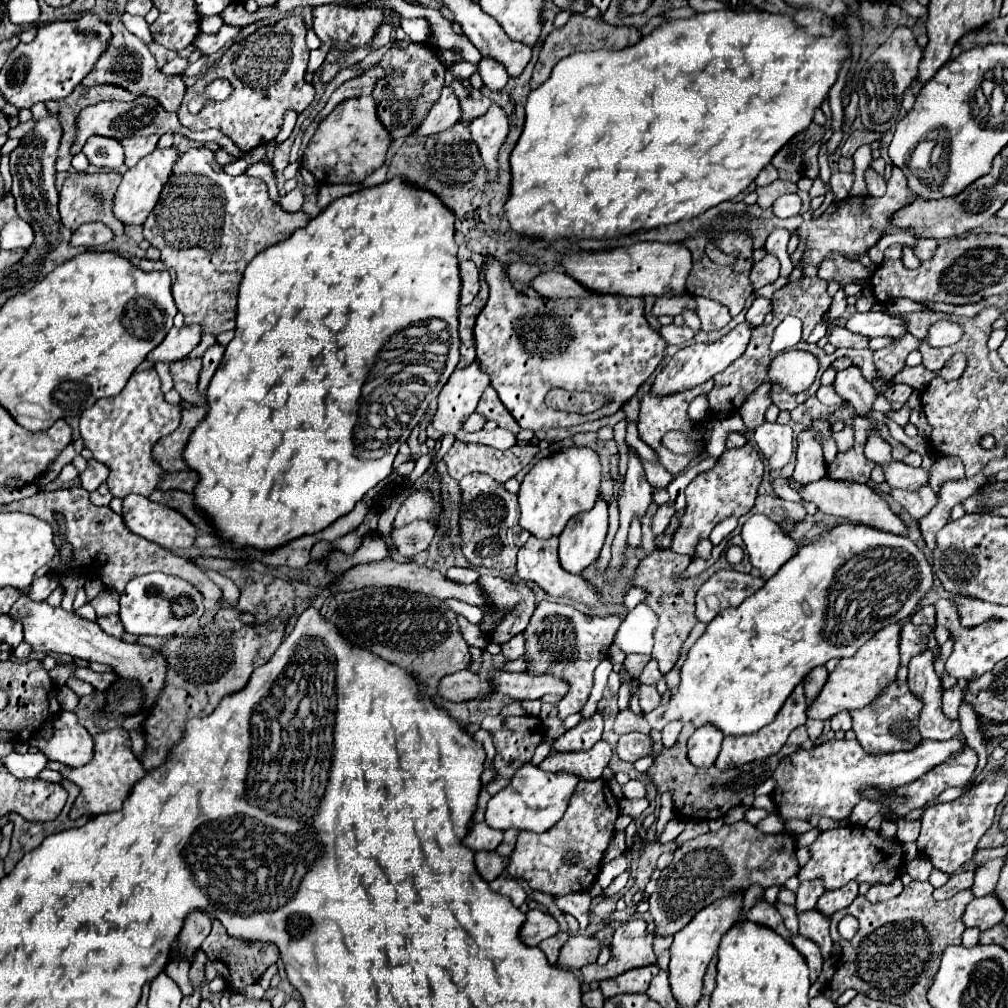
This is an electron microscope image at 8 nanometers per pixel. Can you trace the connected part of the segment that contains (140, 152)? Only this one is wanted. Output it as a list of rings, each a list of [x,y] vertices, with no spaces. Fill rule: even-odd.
[[[150,135],[150,137],[126,137],[122,141],[122,147],[126,151],[126,165],[132,167],[136,165],[144,155],[148,155],[152,149],[156,149],[158,143],[158,135]]]

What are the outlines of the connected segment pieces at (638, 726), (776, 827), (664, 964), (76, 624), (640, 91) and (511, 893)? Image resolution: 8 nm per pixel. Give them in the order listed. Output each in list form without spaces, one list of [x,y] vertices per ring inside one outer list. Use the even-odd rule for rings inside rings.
[[[630,709],[626,711],[620,711],[614,719],[614,731],[618,735],[624,735],[624,733],[632,733],[632,731],[640,731],[640,733],[648,733],[650,731],[650,725],[644,717],[638,717],[634,715]]]
[[[770,813],[768,817],[764,817],[758,825],[756,825],[762,833],[778,833],[780,829],[784,829],[784,823],[780,821],[780,817],[778,815],[774,815],[774,813]]]
[[[656,937],[654,939],[654,953],[656,953],[656,963],[662,971],[668,971],[668,961],[670,961],[670,945],[672,945],[672,939],[670,937]]]
[[[22,593],[20,599],[12,605],[10,615],[14,619],[20,619],[20,623],[24,625],[24,641],[30,643],[34,651],[66,653],[78,659],[110,665],[112,669],[118,671],[118,675],[140,681],[140,685],[146,691],[146,703],[144,703],[146,709],[150,709],[152,703],[156,703],[156,699],[160,697],[168,667],[164,667],[164,655],[156,653],[152,647],[144,647],[138,643],[124,643],[100,631],[100,625],[96,621],[88,621],[76,615],[74,611],[66,611],[62,607],[50,607],[46,601],[34,601],[26,593]]]
[[[800,9],[796,17],[774,15],[774,13],[738,13],[738,11],[710,11],[700,13],[692,19],[672,19],[662,23],[656,31],[642,37],[640,43],[622,49],[622,51],[590,51],[590,53],[574,53],[564,61],[558,61],[548,81],[540,87],[532,89],[526,101],[526,121],[524,131],[510,155],[510,171],[512,171],[512,187],[508,199],[504,203],[504,215],[510,223],[510,229],[522,239],[542,239],[552,245],[558,239],[576,237],[576,239],[612,239],[622,235],[632,235],[642,229],[654,229],[662,225],[672,225],[676,221],[688,221],[696,215],[702,215],[714,205],[722,201],[734,199],[740,191],[744,191],[756,175],[770,163],[774,153],[788,143],[796,133],[804,131],[812,113],[830,87],[834,85],[840,63],[850,55],[848,49],[848,33],[846,29],[836,31],[834,19],[826,19],[816,9]]]
[[[498,877],[498,879],[490,881],[488,885],[490,885],[492,891],[498,891],[498,893],[502,893],[502,895],[508,895],[516,907],[520,907],[520,905],[526,901],[526,891],[524,891],[516,881],[512,881],[512,879]]]

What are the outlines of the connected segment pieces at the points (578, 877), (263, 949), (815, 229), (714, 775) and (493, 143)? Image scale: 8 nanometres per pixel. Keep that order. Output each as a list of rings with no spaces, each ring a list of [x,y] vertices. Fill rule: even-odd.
[[[602,779],[580,781],[564,817],[552,829],[544,833],[518,833],[516,847],[506,867],[508,875],[522,877],[528,881],[530,889],[550,895],[586,891],[600,873],[600,859],[614,835],[614,821],[618,815],[618,799]]]
[[[214,919],[212,923],[212,933],[204,939],[202,949],[208,955],[208,963],[206,963],[206,979],[212,981],[216,975],[226,979],[226,985],[232,993],[242,993],[244,995],[244,987],[250,983],[256,983],[260,979],[260,975],[278,961],[278,951],[274,943],[244,943],[244,939],[232,939],[232,935],[228,935],[228,931],[224,931],[224,925]]]
[[[894,167],[892,177],[888,179],[888,191],[882,197],[870,197],[870,195],[860,195],[860,197],[846,197],[842,201],[832,203],[820,217],[804,221],[798,235],[802,241],[806,241],[802,261],[800,265],[818,265],[838,253],[846,259],[856,259],[860,255],[866,255],[870,247],[874,247],[882,235],[888,231],[896,233],[896,227],[892,227],[892,215],[900,211],[900,207],[906,207],[908,203],[914,203],[920,199],[918,195],[912,195],[908,181],[904,179],[904,173]]]
[[[686,723],[680,731],[680,737],[678,741],[672,745],[672,747],[662,747],[662,751],[658,753],[658,757],[654,759],[654,765],[644,773],[644,777],[658,789],[658,791],[670,791],[672,793],[672,801],[674,801],[674,811],[676,815],[680,815],[680,819],[684,821],[690,821],[690,819],[718,819],[722,817],[728,809],[732,807],[738,807],[742,803],[742,799],[746,795],[752,795],[756,791],[756,787],[760,783],[764,783],[766,779],[770,779],[772,771],[778,767],[778,761],[790,753],[794,753],[806,739],[808,739],[808,733],[806,733],[806,727],[796,727],[788,741],[784,743],[784,747],[776,753],[776,755],[770,755],[766,759],[756,759],[752,763],[746,763],[744,767],[736,767],[736,769],[730,769],[730,771],[720,771],[716,765],[712,767],[696,767],[690,763],[688,759],[688,753],[686,753],[686,741],[688,737],[692,735],[694,727],[692,723]]]
[[[492,103],[490,109],[476,117],[470,125],[472,131],[472,139],[478,145],[482,159],[484,159],[484,167],[488,167],[488,175],[496,177],[496,169],[498,169],[498,149],[504,143],[506,135],[508,135],[508,119],[506,113],[500,105]]]

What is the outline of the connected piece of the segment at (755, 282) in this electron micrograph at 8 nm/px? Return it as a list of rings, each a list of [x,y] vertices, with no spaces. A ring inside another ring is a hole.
[[[768,253],[762,261],[754,263],[754,267],[750,271],[750,283],[754,289],[760,289],[768,283],[774,283],[778,279],[778,275],[780,275],[780,263],[774,255]]]

